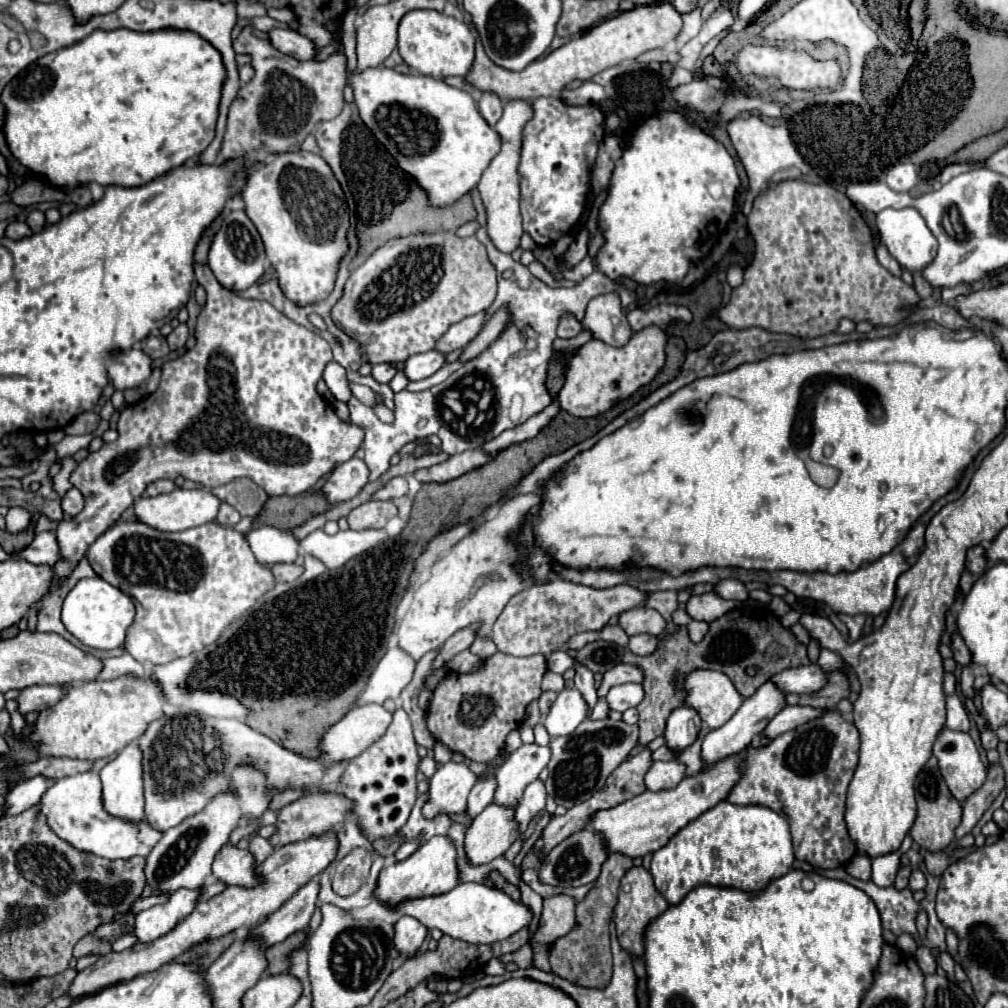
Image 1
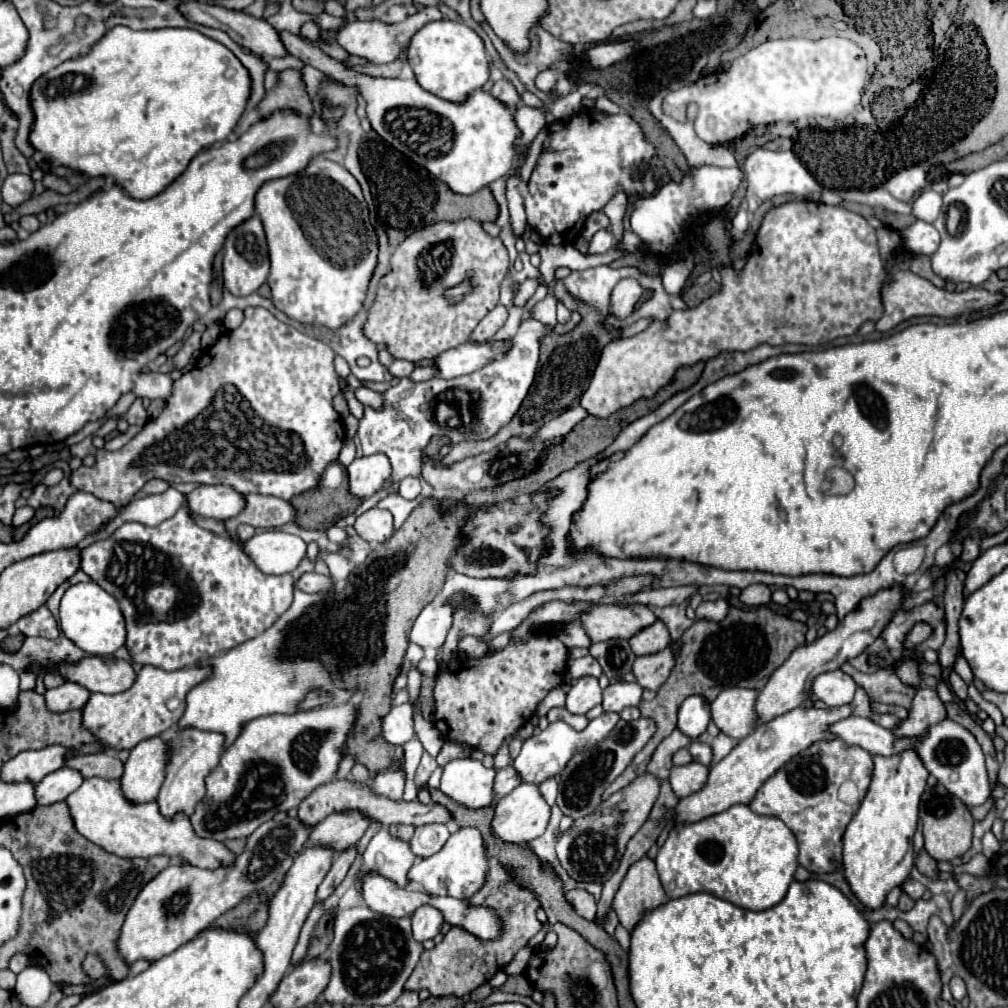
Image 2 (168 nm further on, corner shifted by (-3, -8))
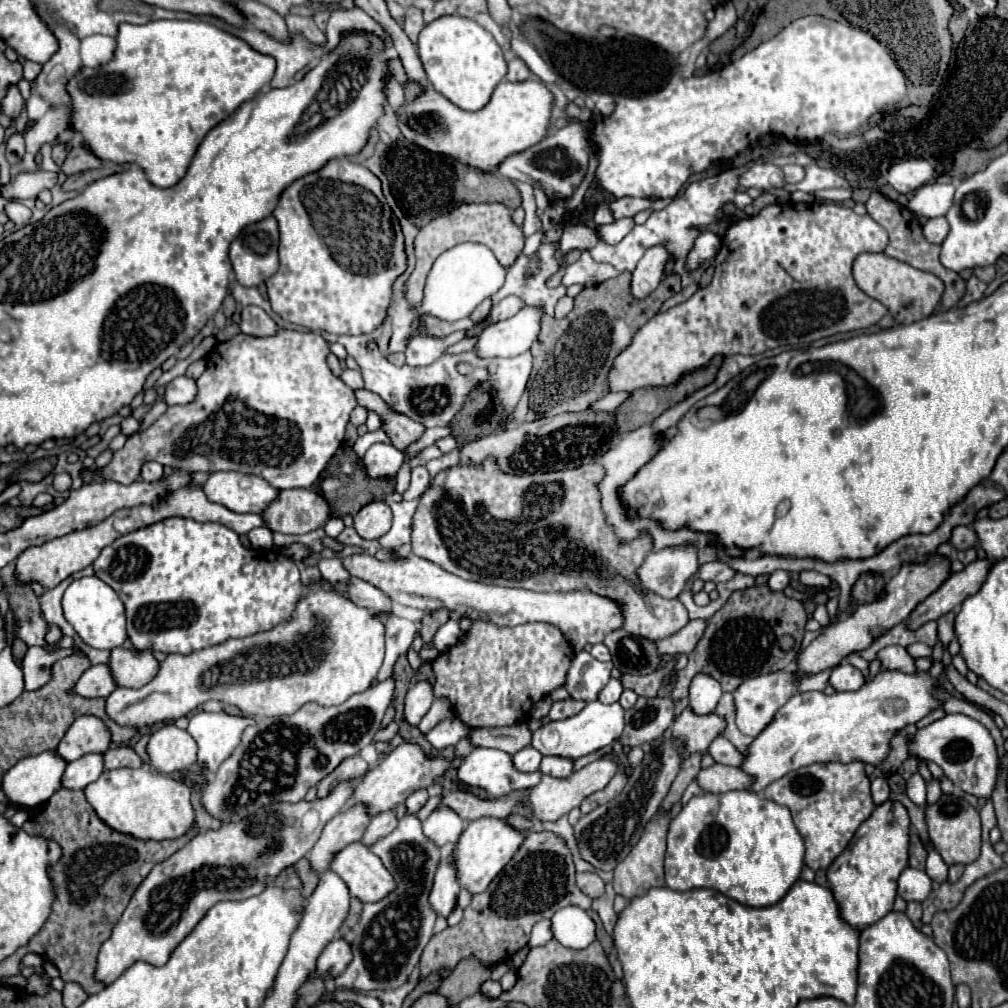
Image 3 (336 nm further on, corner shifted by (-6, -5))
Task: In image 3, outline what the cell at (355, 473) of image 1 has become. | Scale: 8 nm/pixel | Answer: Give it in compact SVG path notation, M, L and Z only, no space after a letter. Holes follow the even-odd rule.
M374 444L362 458L368 476L396 476L404 462L404 452L392 444Z

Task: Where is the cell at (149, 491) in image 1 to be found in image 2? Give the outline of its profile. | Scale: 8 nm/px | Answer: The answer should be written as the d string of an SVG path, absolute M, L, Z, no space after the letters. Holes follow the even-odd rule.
M153 479L153 481L145 483L145 487L143 487L143 493L145 493L145 495L159 495L159 493L167 491L169 487L171 487L171 485L169 485L167 481L161 481L161 479Z

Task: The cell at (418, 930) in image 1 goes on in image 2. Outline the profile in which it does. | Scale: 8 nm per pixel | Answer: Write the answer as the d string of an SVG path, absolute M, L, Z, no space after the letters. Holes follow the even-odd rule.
M421 907L411 917L413 923L413 939L423 943L427 939L433 939L441 931L441 915L433 911L433 907Z

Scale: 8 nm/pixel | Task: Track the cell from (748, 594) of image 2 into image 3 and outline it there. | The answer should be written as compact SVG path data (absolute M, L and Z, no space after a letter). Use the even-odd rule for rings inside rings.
M776 570L776 572L772 572L772 576L770 576L770 580L768 580L768 586L770 586L772 590L784 590L784 588L790 584L790 578L792 578L790 572L786 572L786 570Z

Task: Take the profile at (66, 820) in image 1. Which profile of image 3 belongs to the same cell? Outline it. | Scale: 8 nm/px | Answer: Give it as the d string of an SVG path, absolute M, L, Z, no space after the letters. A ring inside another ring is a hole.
M142 766L138 770L134 768L116 768L116 770L104 770L104 774L88 784L88 788L84 788L88 802L92 804L92 808L96 810L96 814L110 826L116 828L118 832L128 832L132 836L140 836L140 840L164 840L164 838L176 838L182 836L184 832L188 832L188 828L192 828L194 820L194 810L190 804L190 788L170 776L164 776L160 772L154 772L148 766Z

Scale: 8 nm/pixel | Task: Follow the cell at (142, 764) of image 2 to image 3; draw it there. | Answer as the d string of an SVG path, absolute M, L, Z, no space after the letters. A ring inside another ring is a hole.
M166 724L156 730L148 742L148 756L156 772L168 774L176 770L188 770L196 764L198 744L176 724Z

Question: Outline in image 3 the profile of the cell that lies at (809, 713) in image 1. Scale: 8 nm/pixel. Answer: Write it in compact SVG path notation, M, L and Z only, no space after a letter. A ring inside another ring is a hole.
M946 714L942 720L936 720L934 724L920 728L912 742L908 742L902 734L896 734L896 740L892 740L892 752L884 764L878 768L878 776L886 778L890 772L896 772L898 766L910 756L924 758L928 762L936 762L942 766L946 778L950 778L956 786L960 786L964 792L974 794L976 798L990 798L996 778L998 778L998 750L994 744L994 738L990 730L980 724L978 720L966 716L966 714Z

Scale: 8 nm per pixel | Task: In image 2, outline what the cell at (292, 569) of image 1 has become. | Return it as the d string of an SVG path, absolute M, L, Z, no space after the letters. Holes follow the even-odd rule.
M303 573L297 581L295 581L295 589L301 589L305 593L317 593L317 591L327 591L331 587L331 579L325 575L317 575L317 573Z

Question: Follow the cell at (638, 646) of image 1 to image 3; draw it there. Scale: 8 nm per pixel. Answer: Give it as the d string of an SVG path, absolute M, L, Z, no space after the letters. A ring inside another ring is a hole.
M486 458L480 464L456 464L438 472L426 492L418 500L412 518L412 554L442 566L464 580L526 588L532 592L574 592L590 590L598 596L614 600L624 616L624 628L648 640L662 640L678 632L690 622L688 610L676 598L668 600L642 588L636 570L652 552L652 538L640 534L632 542L616 536L614 526L608 524L602 510L602 496L598 484L606 470L599 462L590 462L574 470L536 472L536 474L506 474L500 470L496 458Z

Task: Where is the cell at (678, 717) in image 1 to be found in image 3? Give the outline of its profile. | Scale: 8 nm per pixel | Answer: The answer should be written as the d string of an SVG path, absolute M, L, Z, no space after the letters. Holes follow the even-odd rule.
M700 672L692 678L692 682L690 682L690 708L696 714L714 712L720 696L722 696L720 682L714 680L712 676Z

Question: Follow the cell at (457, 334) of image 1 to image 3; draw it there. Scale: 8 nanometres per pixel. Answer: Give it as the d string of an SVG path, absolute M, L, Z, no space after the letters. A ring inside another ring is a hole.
M506 296L504 300L500 300L496 306L492 306L492 312L488 316L488 322L500 322L506 320L510 316L514 316L520 308L524 308L526 302L520 296Z

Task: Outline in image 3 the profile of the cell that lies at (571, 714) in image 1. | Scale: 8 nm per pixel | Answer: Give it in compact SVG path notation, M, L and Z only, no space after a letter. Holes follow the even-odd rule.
M578 652L572 660L572 666L566 676L566 690L576 700L598 700L598 692L610 680L612 662L600 662L588 652Z

